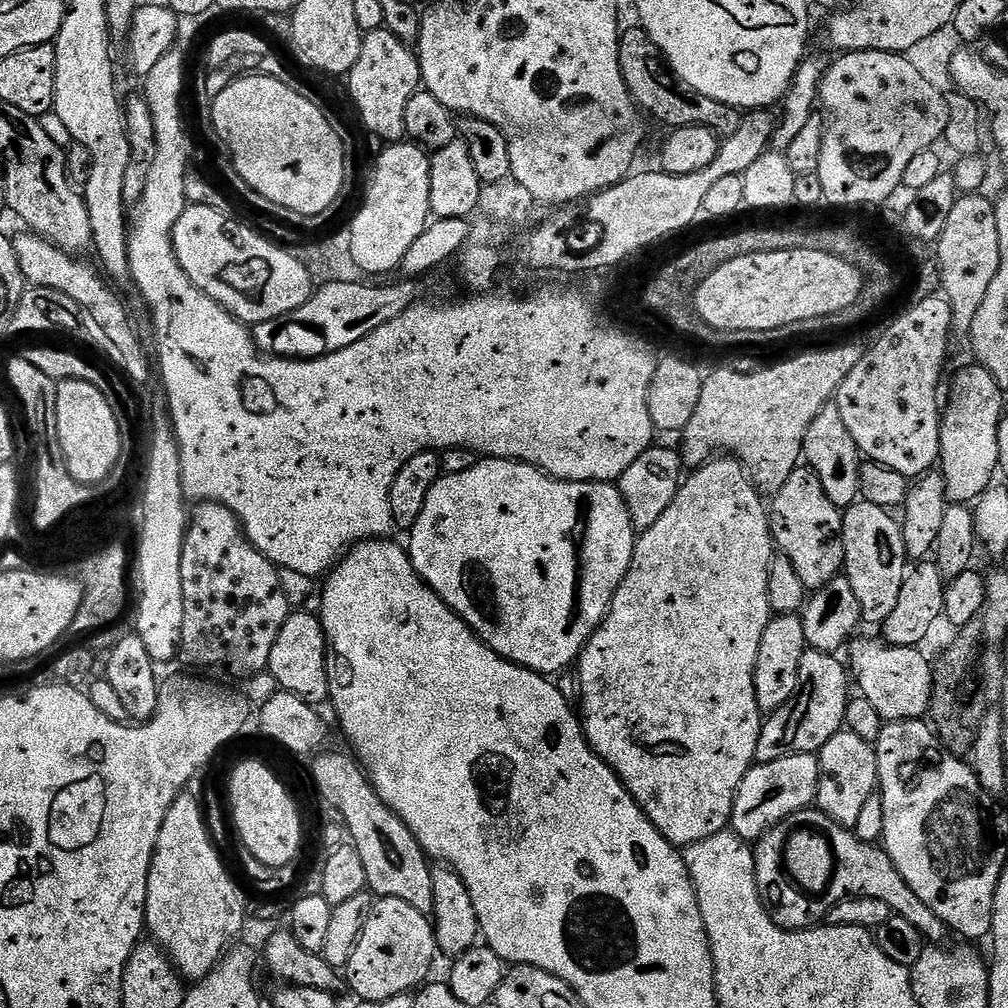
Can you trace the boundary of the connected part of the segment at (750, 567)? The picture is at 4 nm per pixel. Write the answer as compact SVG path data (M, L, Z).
M713 458L709 460L707 464L701 464L700 467L695 469L689 476L692 477L690 477L689 480L687 477L687 479L681 483L678 494L674 498L674 502L670 502L670 506L666 506L666 514L662 514L662 518L658 518L658 522L654 522L654 526L643 529L643 531L639 533L632 565L626 574L626 578L622 582L622 586L614 594L614 602L610 606L608 617L602 622L600 629L592 635L588 645L581 650L580 659L578 661L578 671L580 673L580 681L582 682L582 694L578 701L578 712L582 717L584 737L587 738L589 746L596 751L598 758L602 758L602 762L606 762L606 766L610 766L610 770L614 770L614 774L618 774L618 778L624 783L626 790L634 798L634 802L638 802L638 806L646 814L646 818L650 818L650 822L654 822L654 826L657 830L661 832L671 844L677 846L687 846L694 842L702 842L702 838L710 838L714 834L723 832L729 827L738 786L742 786L742 778L746 778L746 774L751 770L756 760L762 713L758 706L758 698L754 694L754 670L758 662L758 646L762 646L762 634L766 634L766 626L774 615L772 607L770 606L770 598L768 597L768 575L770 574L770 566L772 565L774 545L772 542L772 531L768 525L768 508L766 507L765 497L762 495L760 489L753 484L747 472L744 471L743 464L735 458Z

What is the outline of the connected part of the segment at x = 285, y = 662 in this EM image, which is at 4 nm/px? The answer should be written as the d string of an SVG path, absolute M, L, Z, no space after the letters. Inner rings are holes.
M309 610L293 611L286 618L274 650L270 650L270 662L267 671L277 680L285 692L302 698L308 704L320 706L328 700L328 657L330 649L328 639L324 637L324 627L319 615Z

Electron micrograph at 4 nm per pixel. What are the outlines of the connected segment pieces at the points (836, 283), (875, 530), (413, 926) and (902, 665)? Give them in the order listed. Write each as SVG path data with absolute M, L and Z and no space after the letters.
M782 250L750 254L728 260L718 266L698 286L694 297L697 317L717 332L769 332L787 324L810 318L827 318L843 313L857 303L864 290L866 276L855 263L818 250Z
M859 499L850 507L843 509L844 525L842 534L844 535L844 571L843 575L848 577L850 586L854 590L854 595L858 597L860 607L860 618L865 625L876 624L883 626L886 618L894 610L894 605L898 603L898 594L902 594L902 582L910 568L908 551L904 546L904 529L901 521L896 520L891 511L882 506L874 506L870 502Z
M380 898L377 899L376 905L370 910L370 918L364 923L364 932L358 938L358 946L354 950L354 954L350 958L346 969L346 984L349 989L353 988L357 992L360 1000L385 1000L386 998L394 998L411 993L413 990L419 989L421 985L429 979L428 971L432 968L432 963L438 957L438 949L436 946L436 929L433 921L429 919L425 913L414 910L414 906L410 906L410 902L402 902L402 898Z
M872 640L851 641L850 672L868 704L881 716L881 721L918 720L929 715L933 686L933 665L916 646L903 648Z

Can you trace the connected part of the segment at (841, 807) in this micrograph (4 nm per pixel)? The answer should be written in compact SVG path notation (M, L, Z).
M842 730L826 742L819 750L820 757L820 785L816 795L815 807L825 812L834 822L844 828L855 829L858 813L862 806L866 806L866 798L870 798L878 788L876 775L876 749L868 744L856 732Z

